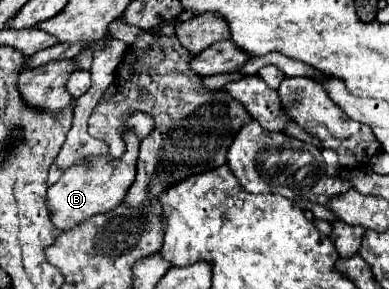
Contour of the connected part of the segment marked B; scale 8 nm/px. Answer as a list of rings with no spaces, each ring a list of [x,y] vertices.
[[[128,132],[128,136],[122,136],[122,138],[126,142],[126,150],[118,160],[110,158],[108,154],[84,158],[82,162],[68,168],[68,172],[64,172],[62,178],[48,188],[50,220],[58,230],[76,228],[78,224],[86,222],[90,216],[110,212],[124,200],[128,188],[132,186],[132,180],[136,178],[138,144],[136,144],[136,136],[132,136],[132,132]]]

